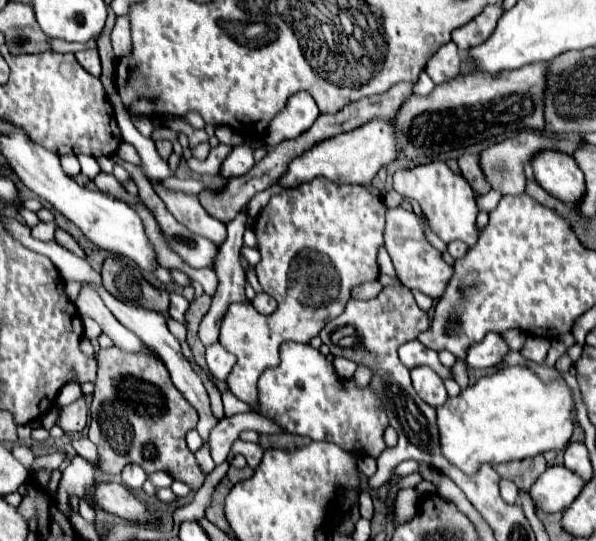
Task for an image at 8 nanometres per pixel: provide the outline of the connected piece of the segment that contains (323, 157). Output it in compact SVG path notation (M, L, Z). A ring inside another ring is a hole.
M393 117L385 119L373 119L349 133L341 133L337 137L325 139L295 161L291 161L289 171L279 179L279 183L287 189L299 187L301 183L307 183L319 175L331 179L333 183L351 183L351 185L363 185L371 183L371 179L377 175L377 171L389 163L393 163L401 149L397 149L397 139L393 137Z

